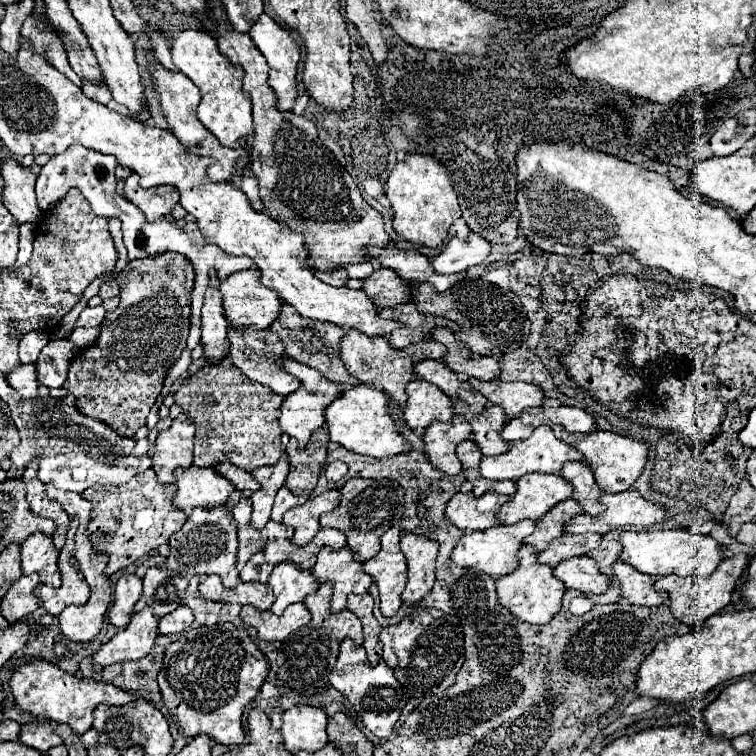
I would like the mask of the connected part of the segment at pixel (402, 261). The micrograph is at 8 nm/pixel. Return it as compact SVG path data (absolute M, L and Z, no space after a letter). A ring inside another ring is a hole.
M367 248L375 266L395 270L403 280L431 282L437 292L445 292L455 286L459 280L467 278L467 272L459 274L437 274L431 270L431 258L423 256L417 250L399 250L399 248Z

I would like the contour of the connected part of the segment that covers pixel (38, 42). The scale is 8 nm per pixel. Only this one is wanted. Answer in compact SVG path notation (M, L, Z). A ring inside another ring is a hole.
M35 14L27 16L21 28L21 36L27 38L35 46L35 52L45 56L51 64L55 64L55 68L61 74L65 74L73 84L81 86L81 78L71 70L67 62L67 54L65 54L61 38L55 36L55 32L47 32L47 28L39 28L39 20L35 20Z

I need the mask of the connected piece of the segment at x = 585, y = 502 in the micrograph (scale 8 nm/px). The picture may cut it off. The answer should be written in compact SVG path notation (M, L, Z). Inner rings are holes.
M567 462L559 474L573 484L573 488L575 488L573 498L585 508L587 514L597 516L597 514L603 512L603 504L601 504L601 494L603 492L597 486L597 482L593 478L593 472L587 464Z

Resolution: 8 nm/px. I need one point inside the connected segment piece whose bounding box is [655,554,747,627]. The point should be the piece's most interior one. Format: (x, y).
(692, 600)

